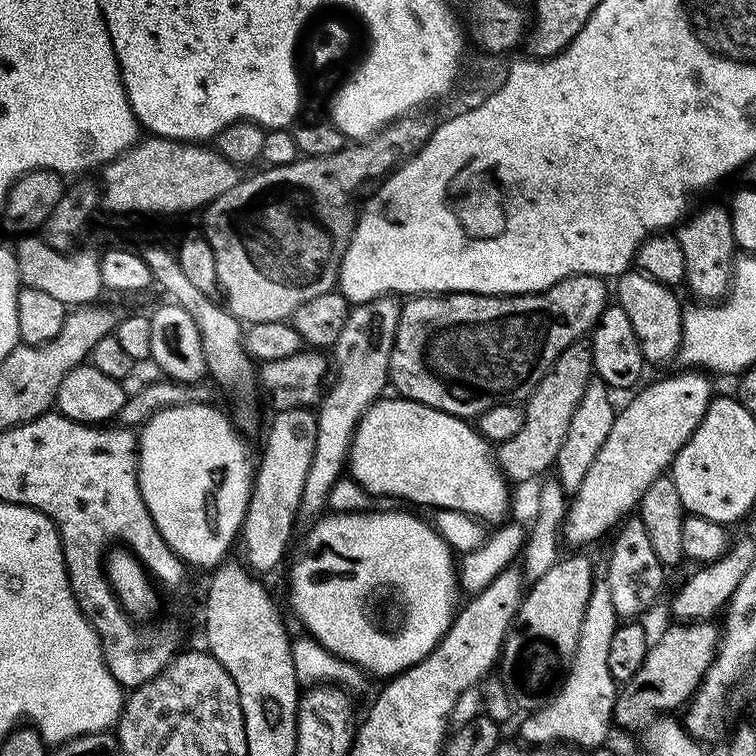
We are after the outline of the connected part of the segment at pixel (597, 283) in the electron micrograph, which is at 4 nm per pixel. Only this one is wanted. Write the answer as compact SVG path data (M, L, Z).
M583 272L577 276L567 276L566 279L558 281L554 286L550 286L545 292L532 292L528 296L483 296L473 292L441 292L439 294L421 294L409 296L400 304L400 317L396 337L393 338L393 350L389 356L389 368L387 379L392 379L392 384L397 388L399 395L405 400L422 402L434 410L442 410L451 416L461 418L479 417L481 411L490 408L494 404L501 402L523 401L534 390L534 386L550 370L550 366L566 350L566 346L583 341L591 333L593 326L598 322L602 310L610 303L610 288L599 276L591 276L588 272Z

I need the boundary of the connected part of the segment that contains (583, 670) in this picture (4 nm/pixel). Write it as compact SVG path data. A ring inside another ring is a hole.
M593 583L590 600L584 610L576 653L568 671L564 673L549 704L544 704L533 716L520 724L519 739L528 746L556 746L563 742L577 749L595 750L605 743L608 727L613 727L612 711L616 708L618 681L606 666L610 638L618 627L618 613L614 598L610 598L607 583Z

